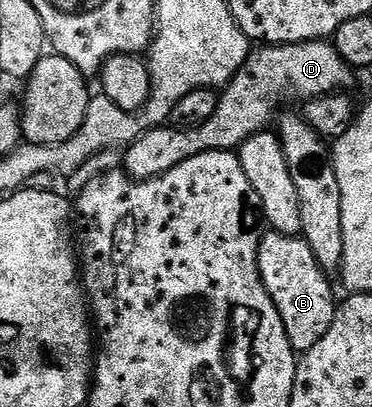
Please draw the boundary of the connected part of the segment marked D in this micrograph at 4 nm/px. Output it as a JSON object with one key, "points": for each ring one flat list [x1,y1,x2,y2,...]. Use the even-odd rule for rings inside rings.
{"points":[[326,40,256,48,247,58,246,63,235,73,235,78,219,93,217,111,213,111,213,115,209,115,209,119,205,119,205,123,201,123,201,127,192,129,148,128,138,139,126,146,125,152,122,154,122,168,128,177,133,177,136,181,147,181,150,177,159,177,165,171,185,163,185,159,193,159,202,153,238,150,244,141,248,141,254,133,260,132,266,126,263,124,270,119,271,112,282,101,287,101,290,97,303,97,302,99,326,97,329,93,346,90,351,76,353,76,351,66,345,63,345,59,341,59,334,44,328,43]]}

